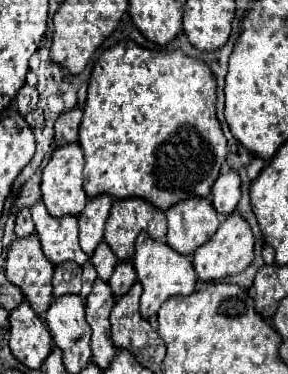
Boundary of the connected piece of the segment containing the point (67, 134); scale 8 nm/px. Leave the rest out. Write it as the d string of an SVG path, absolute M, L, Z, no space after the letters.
M75 107L57 119L57 125L55 125L55 145L57 147L77 143L77 131L79 131L81 117L83 117L83 111Z

